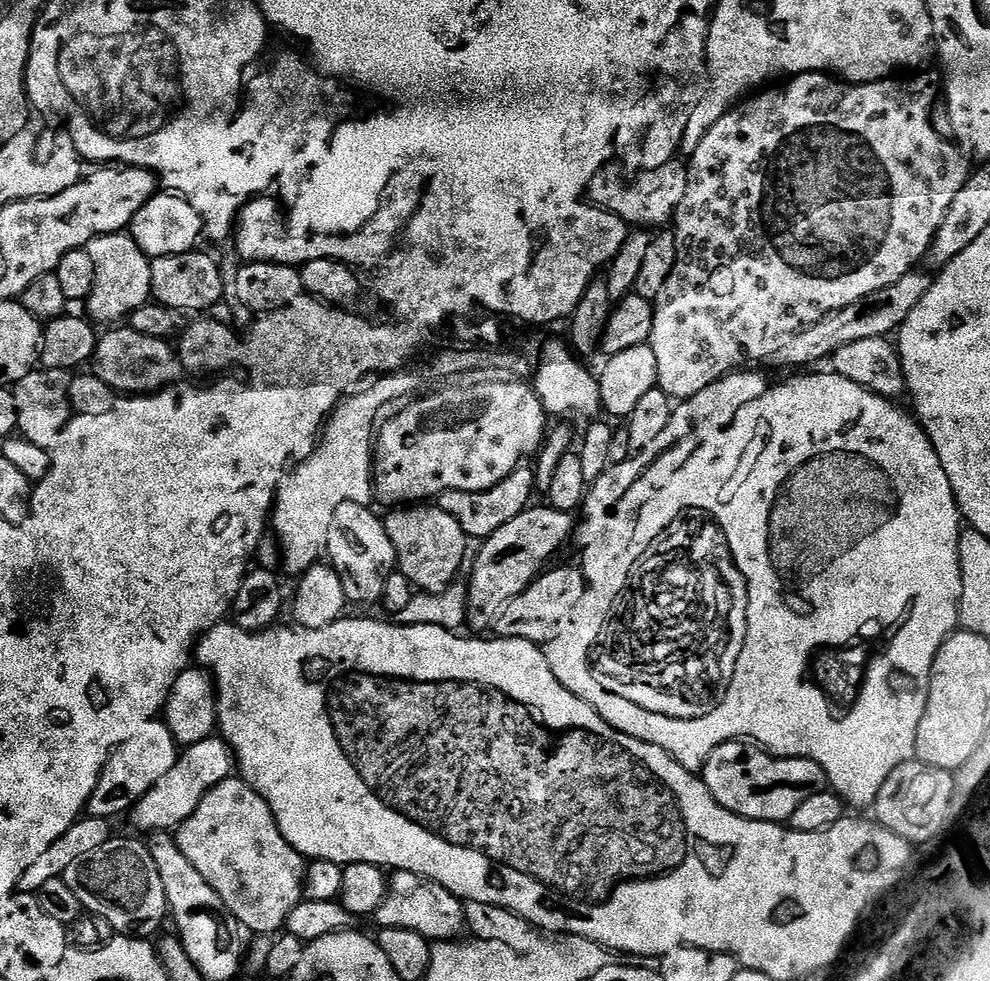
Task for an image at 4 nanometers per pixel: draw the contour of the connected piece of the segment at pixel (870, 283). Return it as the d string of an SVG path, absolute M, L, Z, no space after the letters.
M801 72L793 75L789 84L784 84L781 88L769 87L767 90L757 91L751 98L731 108L726 115L718 118L718 122L714 122L714 126L710 126L710 134L706 134L706 138L698 142L698 150L694 150L694 154L687 161L686 198L682 198L674 217L674 270L670 270L666 286L662 286L655 298L656 317L650 341L655 356L659 358L658 387L667 396L671 396L673 401L679 402L698 394L698 390L706 390L706 386L718 382L723 376L729 376L731 372L751 365L748 364L751 360L767 361L777 342L898 282L898 278L913 271L919 265L916 263L927 257L928 250L946 218L946 212L950 210L950 202L954 202L958 190L962 190L964 183L968 181L969 157L951 139L944 140L943 134L932 125L935 86L924 76L917 80L896 79L885 78L869 84L850 84L832 74Z

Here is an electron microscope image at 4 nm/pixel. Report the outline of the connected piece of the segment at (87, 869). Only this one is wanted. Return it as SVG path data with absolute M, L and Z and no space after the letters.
M110 839L106 842L106 846L86 854L86 858L78 858L78 862L74 862L74 866L70 866L70 870L64 872L62 879L70 886L70 890L74 890L74 894L78 894L78 902L82 902L85 910L93 916L101 916L103 920L110 922L113 933L121 936L152 938L152 935L163 926L164 920L166 924L169 919L166 886L162 884L158 866L143 839Z

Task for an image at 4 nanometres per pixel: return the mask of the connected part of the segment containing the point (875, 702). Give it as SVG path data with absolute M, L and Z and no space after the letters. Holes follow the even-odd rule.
M825 370L816 372L813 376L808 374L796 374L793 380L785 384L769 387L762 398L750 402L750 406L742 406L734 418L734 422L723 432L719 432L712 440L707 440L700 448L701 456L696 456L690 476L680 479L680 497L684 499L680 508L680 537L674 544L680 547L680 551L674 554L674 567L680 571L680 656L679 663L674 667L676 674L676 700L668 698L663 704L644 704L644 696L628 696L628 684L620 684L616 688L616 682L608 686L600 686L598 674L592 674L592 680L596 680L596 688L600 692L588 692L585 701L608 723L611 728L626 734L630 738L638 738L638 742L646 742L650 746L658 746L666 750L687 772L699 773L704 764L710 758L710 754L718 746L728 744L731 740L743 741L747 738L757 745L763 746L767 751L777 756L799 756L801 760L812 760L823 768L897 768L905 760L916 756L916 743L922 726L922 718L926 714L928 705L928 691L930 690L930 678L932 667L938 654L938 650L953 632L957 631L960 624L960 599L962 598L962 574L960 573L960 533L962 531L962 513L960 504L956 500L954 490L950 486L950 478L946 478L946 470L930 442L930 438L924 433L920 421L911 411L903 412L899 403L893 402L889 397L879 396L862 386L858 382L850 382L842 378L837 372ZM856 740L860 740L860 748L868 748L868 752L856 752Z

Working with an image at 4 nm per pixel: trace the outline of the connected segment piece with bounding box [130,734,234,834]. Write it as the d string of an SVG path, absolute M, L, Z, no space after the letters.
M219 735L207 736L202 742L187 745L177 755L176 762L170 774L162 778L141 800L132 807L130 819L144 831L144 834L154 832L172 832L180 827L198 804L202 802L206 793L214 790L222 781L229 779L234 772L234 753L231 746Z

